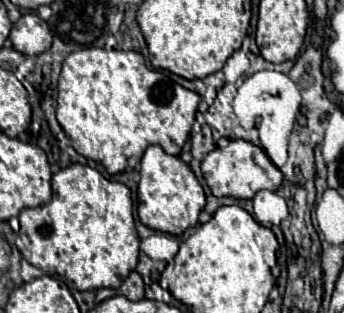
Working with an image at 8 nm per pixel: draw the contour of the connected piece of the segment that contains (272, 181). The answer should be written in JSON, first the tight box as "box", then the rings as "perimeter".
{"box":[201,140,283,198],"perimeter":[[[229,140],[227,146],[217,146],[211,154],[205,156],[201,162],[201,172],[211,188],[211,192],[219,196],[233,196],[233,198],[253,198],[259,190],[277,190],[283,182],[281,170],[271,162],[263,148],[247,142],[247,140]]]}

